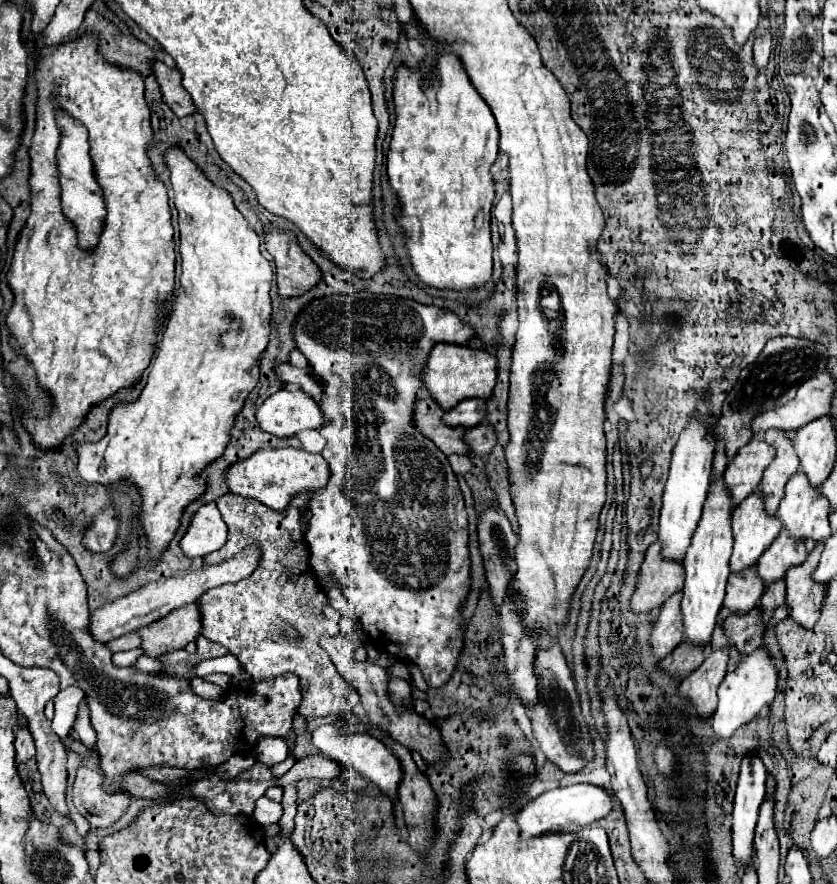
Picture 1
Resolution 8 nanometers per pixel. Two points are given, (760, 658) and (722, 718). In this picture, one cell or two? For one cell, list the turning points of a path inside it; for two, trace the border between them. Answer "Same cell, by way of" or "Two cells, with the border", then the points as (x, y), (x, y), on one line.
Same cell, by way of (746, 686)

